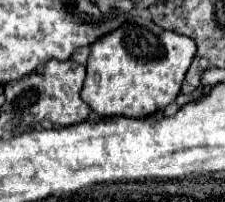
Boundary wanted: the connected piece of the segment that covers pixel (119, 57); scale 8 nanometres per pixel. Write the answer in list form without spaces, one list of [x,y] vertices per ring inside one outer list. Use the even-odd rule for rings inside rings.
[[[151,18],[127,22],[123,30],[115,30],[115,34],[91,46],[83,102],[89,104],[99,118],[147,118],[155,112],[163,112],[181,92],[183,78],[195,56],[197,44],[191,38],[163,30]]]

